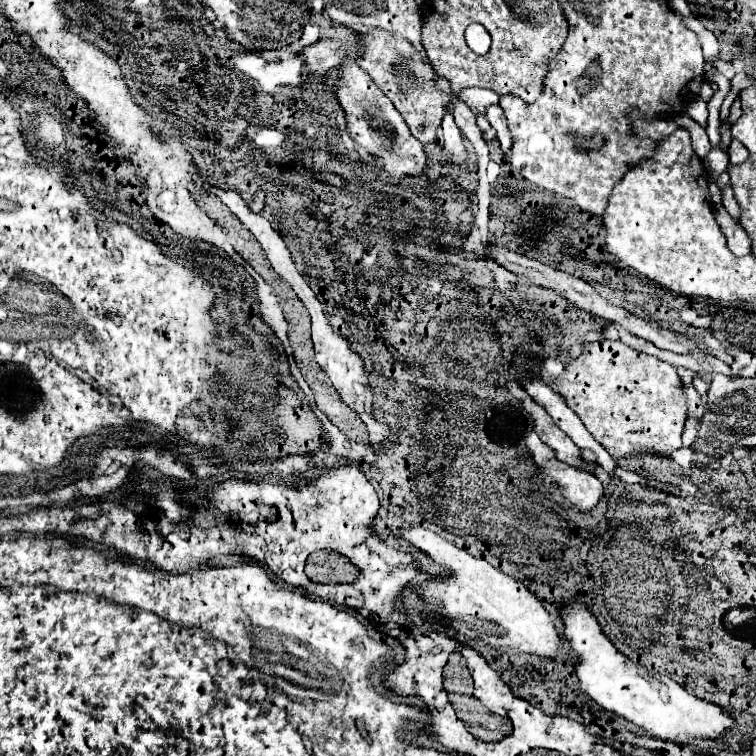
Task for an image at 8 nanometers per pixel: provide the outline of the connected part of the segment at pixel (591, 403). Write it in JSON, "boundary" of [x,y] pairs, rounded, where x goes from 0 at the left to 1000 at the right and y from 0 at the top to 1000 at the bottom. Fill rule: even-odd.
{"boundary":[[[799,447],[775,455],[767,471],[751,476],[746,495],[735,500],[735,513],[749,524],[749,534],[767,550],[780,574],[810,603],[828,606],[852,595],[889,603],[892,595],[905,590],[910,537],[905,508],[889,481]],[[780,476],[796,479],[791,487],[783,487],[786,497]]]}

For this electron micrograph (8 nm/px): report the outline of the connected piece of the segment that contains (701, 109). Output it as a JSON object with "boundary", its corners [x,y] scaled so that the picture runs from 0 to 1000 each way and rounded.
{"boundary":[[[926,131],[915,134],[910,139],[909,149],[917,159],[921,159],[921,161],[929,164],[929,167],[934,169],[938,152],[934,135]]]}

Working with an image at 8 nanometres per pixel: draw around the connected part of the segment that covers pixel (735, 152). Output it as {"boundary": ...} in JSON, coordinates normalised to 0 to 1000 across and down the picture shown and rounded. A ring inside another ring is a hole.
{"boundary":[[[968,185],[966,196],[963,196],[963,204],[966,204],[966,217],[981,217],[992,206],[989,196],[981,188],[976,188],[976,185]]]}

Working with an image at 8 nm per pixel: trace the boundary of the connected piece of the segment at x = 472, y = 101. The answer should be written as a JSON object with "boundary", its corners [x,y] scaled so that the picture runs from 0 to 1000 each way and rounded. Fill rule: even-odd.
{"boundary":[[[619,116],[619,119],[611,119],[611,122],[608,122],[608,130],[611,130],[624,146],[640,148],[643,140],[656,138],[661,127],[659,127],[656,122],[651,122],[651,119],[643,119],[643,116]]]}

